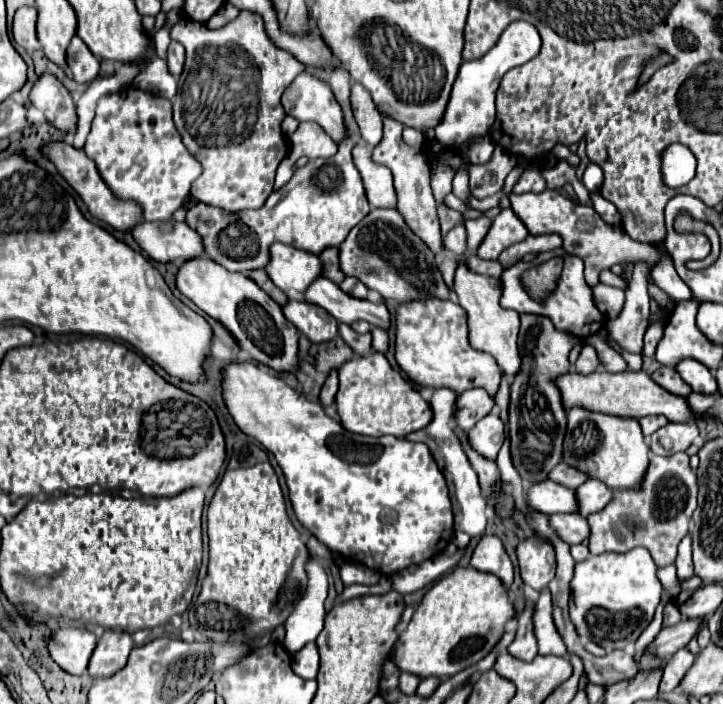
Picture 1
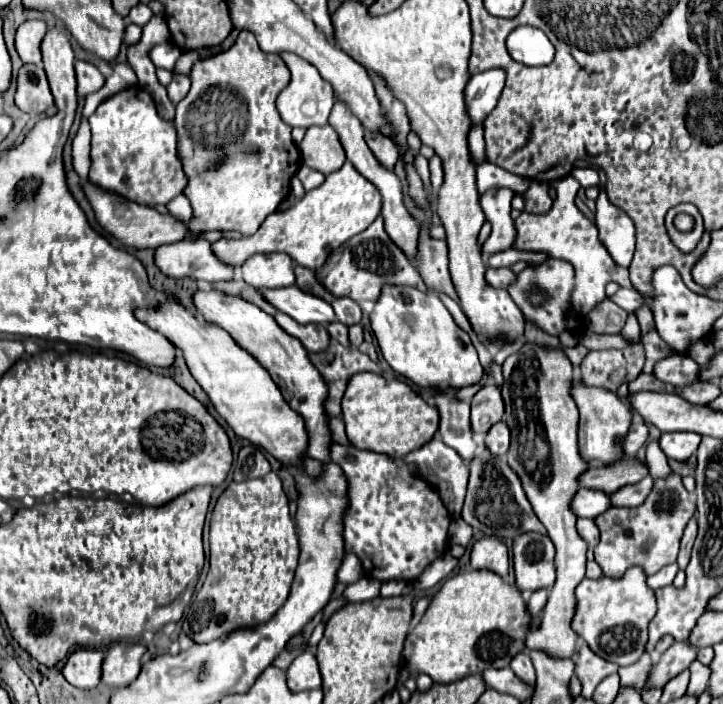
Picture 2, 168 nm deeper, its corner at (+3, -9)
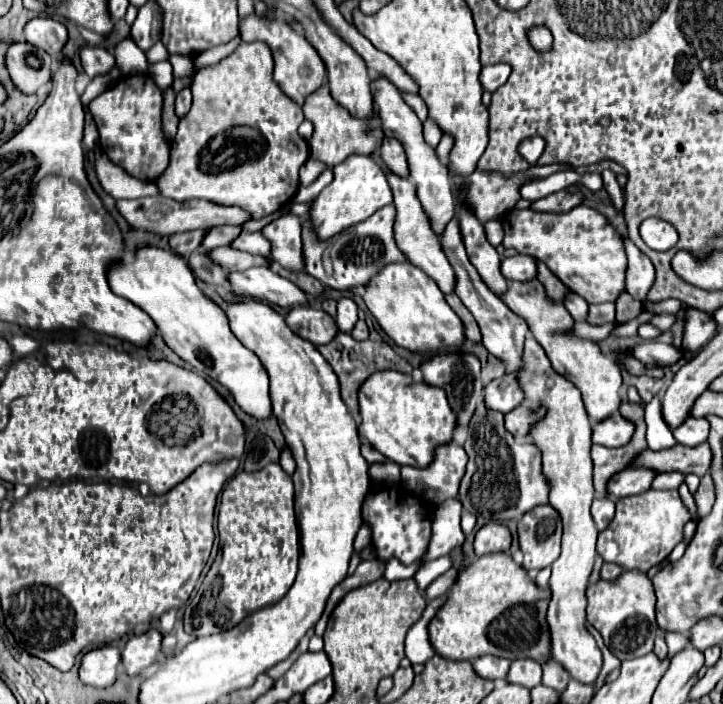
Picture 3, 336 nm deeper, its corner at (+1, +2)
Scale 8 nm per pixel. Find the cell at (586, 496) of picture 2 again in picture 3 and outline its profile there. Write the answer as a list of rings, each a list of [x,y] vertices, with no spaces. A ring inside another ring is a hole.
[[[627,468],[617,472],[613,478],[607,482],[607,494],[609,498],[623,498],[623,496],[633,496],[649,490],[649,484],[657,472],[647,470],[647,468]]]

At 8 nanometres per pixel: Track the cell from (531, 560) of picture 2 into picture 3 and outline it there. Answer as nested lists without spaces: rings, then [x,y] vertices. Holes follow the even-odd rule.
[[[547,504],[529,510],[517,526],[525,570],[543,570],[559,556],[561,518]]]

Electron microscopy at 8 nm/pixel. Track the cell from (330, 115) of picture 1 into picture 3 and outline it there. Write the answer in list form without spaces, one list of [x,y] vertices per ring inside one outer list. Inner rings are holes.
[[[251,14],[249,18],[245,18],[241,22],[241,38],[245,42],[261,40],[261,42],[271,46],[273,58],[275,58],[275,74],[273,76],[275,76],[279,88],[295,104],[303,106],[305,98],[311,92],[317,92],[321,86],[327,84],[327,68],[325,68],[325,62],[321,60],[321,56],[317,54],[317,50],[307,42],[307,38],[299,30],[289,26],[281,16],[277,16],[275,20],[265,20],[265,18],[259,18],[259,16]]]

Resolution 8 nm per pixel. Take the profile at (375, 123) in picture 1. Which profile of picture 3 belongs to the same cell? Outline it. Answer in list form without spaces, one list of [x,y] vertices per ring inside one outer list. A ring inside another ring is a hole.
[[[383,138],[381,148],[379,148],[379,156],[381,156],[383,164],[385,164],[391,172],[395,172],[395,174],[399,174],[399,176],[407,176],[407,174],[409,174],[407,160],[405,160],[405,152],[403,152],[399,140]]]

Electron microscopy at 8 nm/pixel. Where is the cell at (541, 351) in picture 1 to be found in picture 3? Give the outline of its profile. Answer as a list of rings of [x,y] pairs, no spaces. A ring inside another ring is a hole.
[[[527,338],[523,350],[523,364],[517,372],[519,386],[525,394],[523,404],[537,412],[545,408],[545,416],[533,422],[527,442],[535,444],[541,452],[543,476],[549,484],[549,504],[557,510],[563,522],[563,544],[561,556],[551,564],[551,602],[547,610],[547,626],[551,636],[551,654],[561,666],[569,672],[571,678],[593,684],[599,670],[601,670],[601,652],[595,644],[595,638],[585,628],[585,588],[587,580],[593,572],[593,558],[595,558],[595,542],[597,542],[597,528],[589,514],[593,502],[593,462],[591,462],[591,420],[583,408],[581,392],[563,376],[553,372],[549,358],[545,356],[543,348],[537,340]]]

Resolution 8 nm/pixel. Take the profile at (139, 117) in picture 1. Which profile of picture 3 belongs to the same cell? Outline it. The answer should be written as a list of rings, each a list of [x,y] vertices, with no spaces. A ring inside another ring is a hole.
[[[149,74],[123,76],[119,82],[103,90],[89,108],[99,130],[99,144],[113,164],[121,166],[129,176],[145,182],[155,182],[165,172],[171,144],[161,130],[163,96]]]

